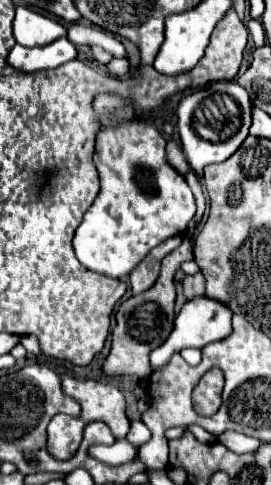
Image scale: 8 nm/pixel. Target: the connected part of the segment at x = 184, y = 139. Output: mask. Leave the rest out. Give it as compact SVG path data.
M216 81L204 89L192 91L182 97L176 109L178 115L178 133L180 143L190 167L199 180L202 179L202 169L210 163L226 161L248 137L250 129L250 95L236 81Z

